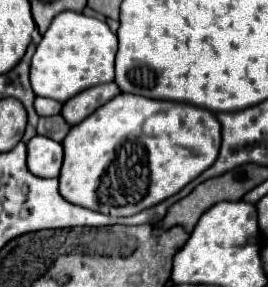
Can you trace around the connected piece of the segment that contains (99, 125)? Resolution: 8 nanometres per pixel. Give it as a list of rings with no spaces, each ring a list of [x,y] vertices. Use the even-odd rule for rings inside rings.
[[[120,93],[118,97],[114,97],[114,101],[110,101],[110,103],[102,105],[102,109],[96,109],[90,117],[86,117],[86,121],[82,121],[82,123],[74,125],[74,127],[70,129],[70,133],[64,137],[62,147],[64,147],[64,163],[62,163],[60,177],[58,177],[58,181],[60,181],[60,195],[62,195],[66,201],[70,201],[72,205],[80,205],[80,207],[86,207],[86,209],[92,209],[92,211],[104,213],[104,215],[130,217],[130,215],[134,215],[134,213],[140,213],[140,211],[144,211],[144,209],[148,209],[148,207],[154,207],[154,205],[158,205],[160,201],[164,201],[164,199],[168,199],[168,197],[176,195],[182,187],[186,187],[190,181],[194,181],[194,179],[196,179],[202,171],[206,171],[206,169],[208,169],[208,167],[216,161],[218,151],[220,151],[220,123],[218,123],[218,119],[214,117],[214,113],[210,113],[210,111],[206,111],[206,109],[200,109],[200,107],[194,107],[194,105],[174,103],[174,101],[156,101],[156,99],[148,99],[148,97],[140,97],[140,95],[124,95],[124,93]],[[124,135],[138,135],[138,141],[140,141],[140,143],[144,145],[144,149],[146,149],[146,159],[148,159],[148,169],[150,169],[150,189],[148,189],[146,193],[144,193],[144,189],[142,189],[140,199],[136,199],[136,203],[132,203],[132,205],[126,205],[126,207],[108,207],[108,205],[102,205],[102,203],[98,201],[96,189],[98,189],[98,185],[100,185],[100,179],[102,179],[102,175],[104,175],[106,167],[108,167],[108,165],[116,159],[116,149],[118,149],[118,147],[122,147],[122,143],[124,143]]]

